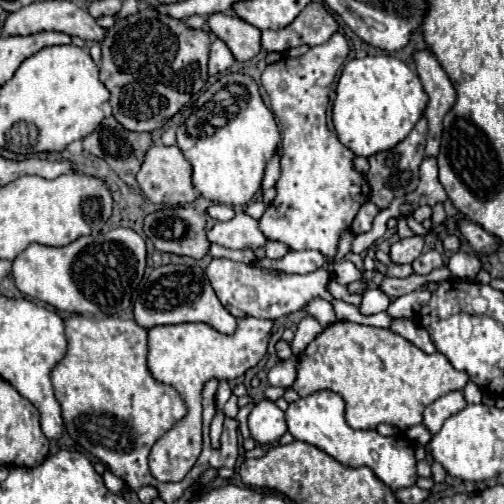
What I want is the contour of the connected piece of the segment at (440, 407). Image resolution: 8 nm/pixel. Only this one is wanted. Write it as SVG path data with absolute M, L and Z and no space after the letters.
M450 392L448 396L440 396L438 400L434 400L432 404L426 406L424 410L424 426L436 434L444 420L448 420L450 416L454 416L456 412L466 408L466 400L462 396L462 392Z

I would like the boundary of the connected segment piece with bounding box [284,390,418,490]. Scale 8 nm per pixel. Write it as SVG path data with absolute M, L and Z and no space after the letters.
M320 390L298 402L288 404L286 408L288 432L300 440L308 442L344 466L360 468L368 466L386 486L392 490L406 488L416 484L416 458L414 444L404 436L380 436L376 430L352 430L344 420L344 400L332 390Z

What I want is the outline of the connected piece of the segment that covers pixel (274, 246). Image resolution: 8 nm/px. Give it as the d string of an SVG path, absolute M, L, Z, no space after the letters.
M268 240L264 248L266 248L268 258L282 258L282 256L288 254L288 246L284 246L280 242L274 242L274 240Z

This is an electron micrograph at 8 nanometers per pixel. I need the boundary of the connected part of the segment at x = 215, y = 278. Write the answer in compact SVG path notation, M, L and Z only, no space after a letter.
M214 258L208 268L206 268L206 276L212 284L212 288L216 290L218 300L222 302L222 306L236 318L244 318L244 316L254 316L254 318L266 318L266 320L274 320L280 316L286 316L290 312L302 310L306 306L306 302L310 302L312 298L326 298L334 304L334 312L338 320L348 320L348 322L358 322L358 324L368 324L368 326L380 326L380 328L388 328L394 318L386 314L382 314L382 320L378 320L378 316L362 316L358 312L356 306L352 304L342 304L340 300L334 300L328 290L326 284L330 280L330 274L320 268L312 274L284 274L284 272L276 272L276 270L264 270L258 266L246 266L242 262L232 262L226 258Z

